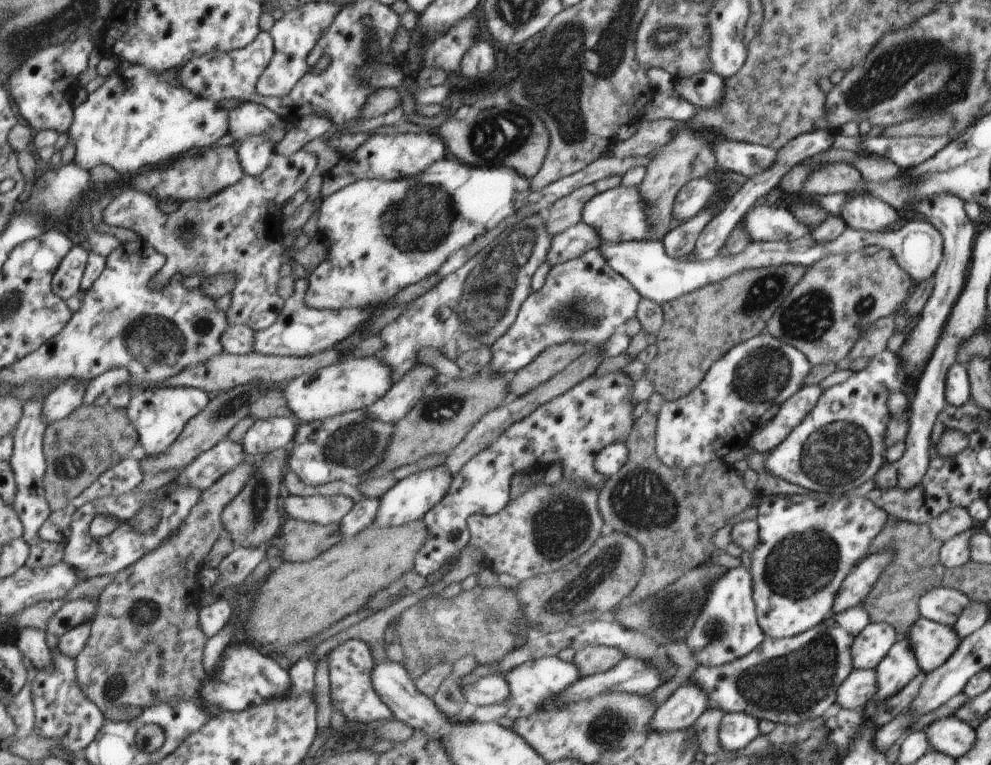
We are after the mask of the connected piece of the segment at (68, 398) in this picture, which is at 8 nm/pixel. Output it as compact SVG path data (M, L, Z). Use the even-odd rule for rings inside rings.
M71 378L46 396L44 417L49 424L66 419L84 404L86 385L87 382L81 379Z

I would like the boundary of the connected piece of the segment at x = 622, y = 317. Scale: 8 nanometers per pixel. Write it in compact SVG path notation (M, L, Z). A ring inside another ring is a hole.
M591 249L574 259L550 266L541 290L532 292L527 298L518 320L511 328L498 338L491 346L492 356L489 368L498 373L511 374L531 364L544 350L551 345L562 342L582 342L587 348L597 343L609 340L615 331L623 330L628 318L635 318L641 295L631 286L631 283L617 274L606 262L599 249Z

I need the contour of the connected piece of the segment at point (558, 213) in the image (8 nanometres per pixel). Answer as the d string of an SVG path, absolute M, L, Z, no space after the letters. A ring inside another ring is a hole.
M613 175L612 177L601 179L596 183L579 187L551 203L551 206L548 206L544 213L547 234L551 236L551 241L555 236L580 221L580 212L587 200L592 199L603 191L619 186L620 178Z

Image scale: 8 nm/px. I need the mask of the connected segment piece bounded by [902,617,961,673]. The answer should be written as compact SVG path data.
M923 617L915 620L902 637L906 637L915 662L923 673L941 666L961 640L952 626L940 625Z

